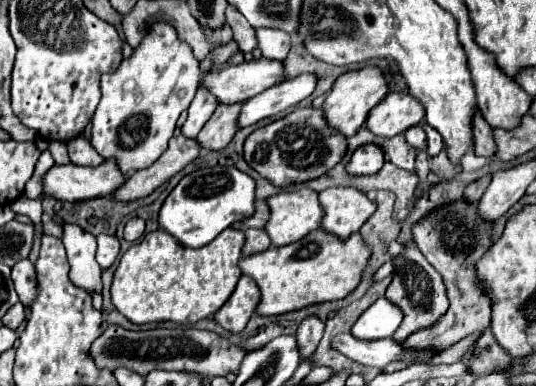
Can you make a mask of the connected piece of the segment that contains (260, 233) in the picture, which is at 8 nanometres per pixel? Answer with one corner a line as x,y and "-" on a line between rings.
248,228
244,234
246,234
246,244
242,256
252,256
270,248
270,238
264,228

